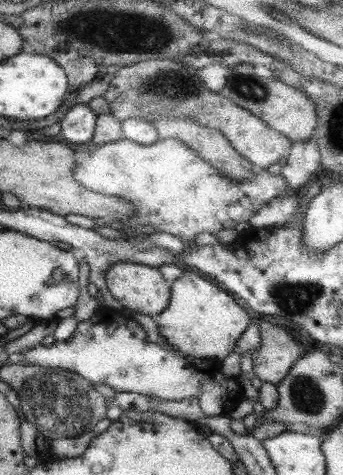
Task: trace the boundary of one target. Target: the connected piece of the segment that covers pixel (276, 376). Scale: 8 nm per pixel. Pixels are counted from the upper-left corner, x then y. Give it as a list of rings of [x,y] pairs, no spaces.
[[[259,322],[260,348],[253,358],[253,371],[257,382],[269,382],[277,385],[291,372],[291,366],[306,353],[302,344],[290,335],[286,327]]]

